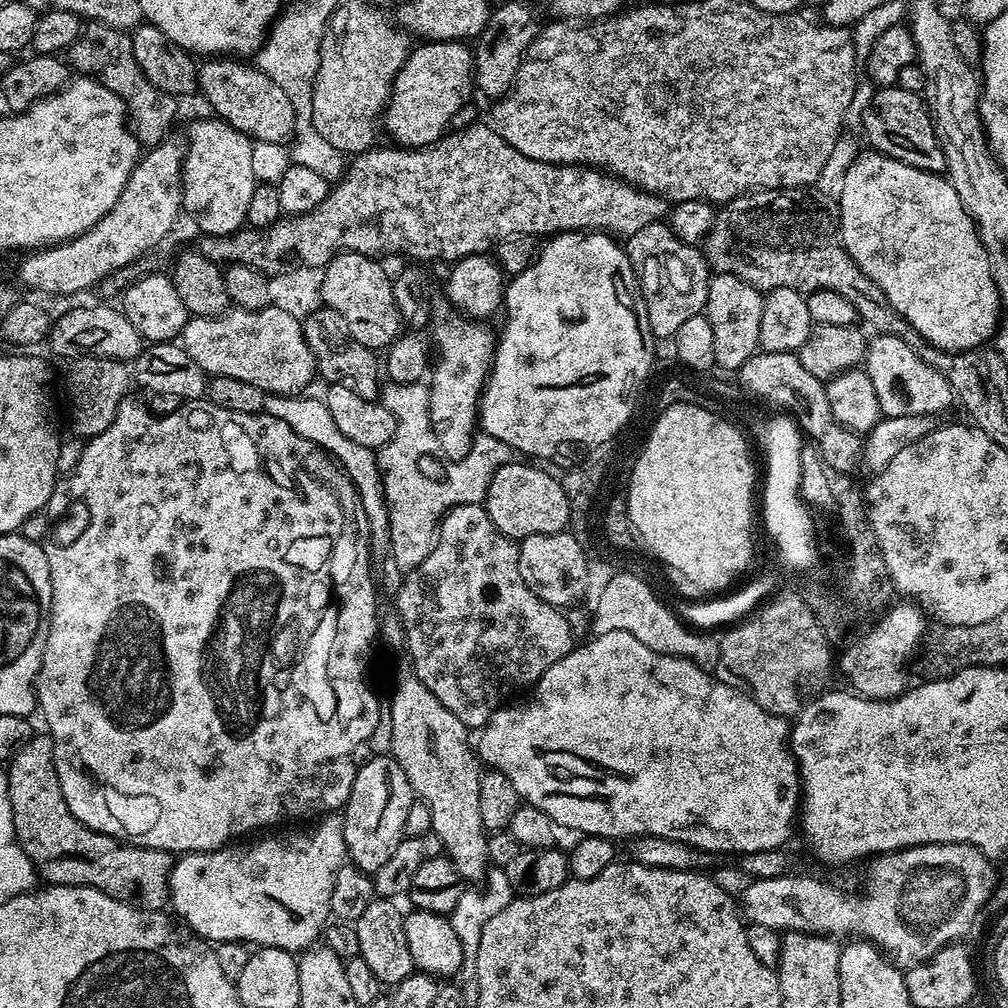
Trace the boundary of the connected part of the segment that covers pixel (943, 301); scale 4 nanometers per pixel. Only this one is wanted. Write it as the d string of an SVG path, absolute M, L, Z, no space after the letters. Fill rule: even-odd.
M875 150L867 151L861 151L856 161L850 166L846 172L845 181L842 182L841 190L838 193L838 199L840 199L840 204L838 203L838 231L841 240L844 242L844 248L850 254L850 258L854 258L854 262L860 267L862 274L866 274L866 278L870 278L870 282L874 282L874 286L878 286L878 290L882 290L882 294L886 294L890 307L923 340L933 344L936 348L941 348L943 352L970 352L979 349L979 344L986 343L995 334L996 323L1000 320L1002 305L1000 302L1000 292L996 288L996 283L992 277L990 262L984 249L984 243L980 240L980 233L976 231L976 224L973 222L970 213L966 210L962 198L958 198L954 186L943 175L935 172L923 172L906 162L898 162L894 158L883 156Z

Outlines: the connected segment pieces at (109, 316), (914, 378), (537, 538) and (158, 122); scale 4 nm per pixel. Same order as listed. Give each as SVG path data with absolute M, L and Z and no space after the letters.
M88 304L85 308L72 308L59 317L55 317L52 330L48 333L47 343L60 356L77 358L82 356L104 356L106 359L114 359L123 362L135 361L142 351L142 338L134 326L124 317L119 307L111 308L108 304Z
M873 335L867 341L862 364L870 382L874 382L874 394L878 394L878 406L884 416L936 416L954 404L954 393L946 378L941 372L934 370L934 366L922 362L915 350L906 342L902 342L902 338Z
M568 530L554 534L530 534L518 544L518 571L522 573L522 582L526 582L538 598L561 610L580 602L589 591L587 564L587 554Z
M92 22L68 45L66 60L77 73L101 80L123 102L128 126L136 136L141 149L157 148L169 139L172 119L176 116L177 97L159 92L142 74L138 62L134 62L132 37L127 31L108 28L103 22Z

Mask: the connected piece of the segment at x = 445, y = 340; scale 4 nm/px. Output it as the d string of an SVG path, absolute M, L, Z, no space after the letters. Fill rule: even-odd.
M437 299L432 305L430 344L434 349L434 359L430 364L428 393L430 422L434 438L438 438L440 451L453 462L468 457L474 433L478 428L480 397L484 394L484 385L488 383L488 374L492 370L492 358L496 355L498 343L497 333L492 333L488 324L491 323L480 318L469 318L447 299Z

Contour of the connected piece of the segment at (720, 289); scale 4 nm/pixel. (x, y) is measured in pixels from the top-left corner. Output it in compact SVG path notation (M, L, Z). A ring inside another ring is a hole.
M716 272L709 279L706 306L703 315L707 316L714 333L714 358L716 368L735 373L760 348L758 330L762 328L762 306L765 293L759 288L742 282L734 274Z

